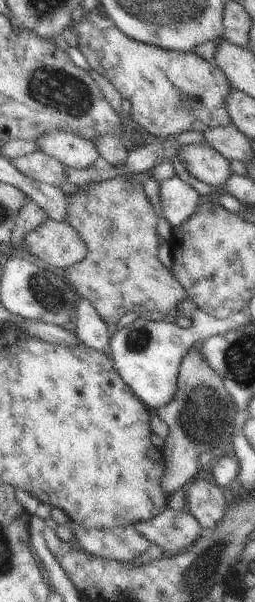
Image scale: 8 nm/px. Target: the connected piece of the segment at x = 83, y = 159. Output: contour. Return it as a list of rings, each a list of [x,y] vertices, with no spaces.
[[[50,130],[42,134],[36,142],[38,151],[45,152],[65,166],[75,169],[88,168],[98,160],[98,149],[93,141],[76,136],[68,130]]]

